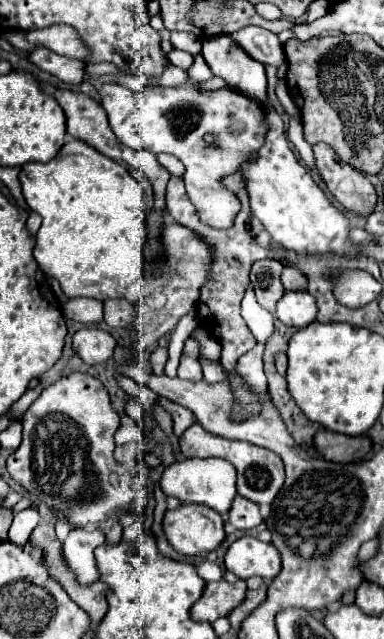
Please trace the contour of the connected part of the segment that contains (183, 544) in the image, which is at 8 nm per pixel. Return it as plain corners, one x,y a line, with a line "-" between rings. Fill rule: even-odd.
197,503
179,505
163,517
163,531
171,547
181,555
203,555
225,539
223,517

